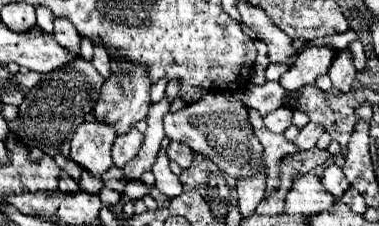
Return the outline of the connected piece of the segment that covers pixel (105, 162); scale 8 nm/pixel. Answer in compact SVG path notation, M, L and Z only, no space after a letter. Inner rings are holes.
M82 123L72 137L70 159L98 177L106 173L110 167L114 167L110 153L114 139L114 127L100 123Z

